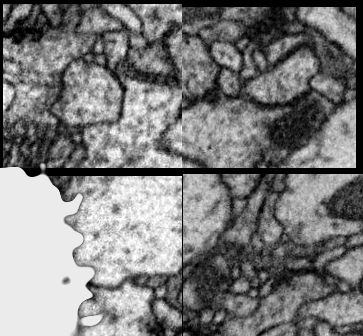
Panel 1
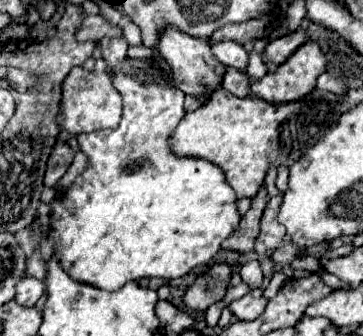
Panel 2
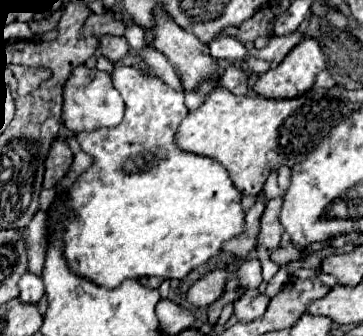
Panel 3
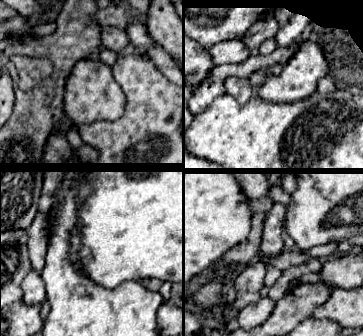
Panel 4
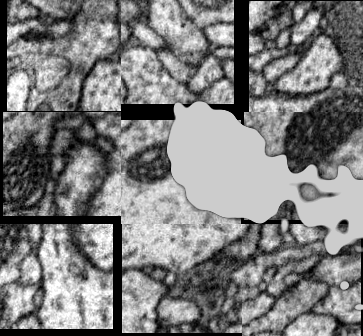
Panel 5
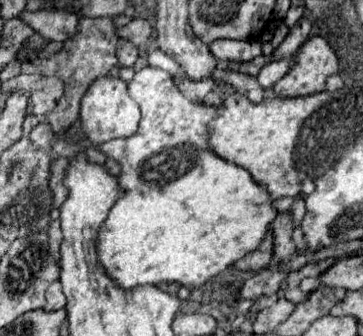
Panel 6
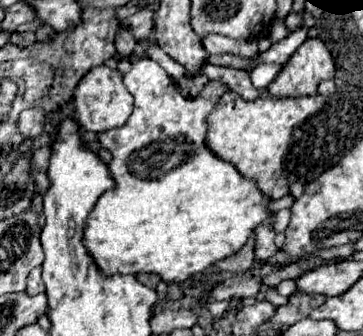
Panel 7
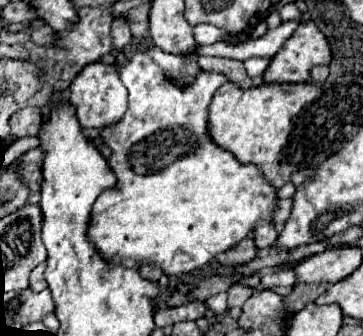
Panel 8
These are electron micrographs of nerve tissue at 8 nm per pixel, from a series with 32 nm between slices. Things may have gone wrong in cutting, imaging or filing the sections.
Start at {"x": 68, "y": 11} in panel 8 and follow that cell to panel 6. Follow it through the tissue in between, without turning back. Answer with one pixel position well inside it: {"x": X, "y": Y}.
{"x": 57, "y": 25}

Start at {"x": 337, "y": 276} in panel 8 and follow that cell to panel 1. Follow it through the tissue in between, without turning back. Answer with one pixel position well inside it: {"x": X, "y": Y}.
{"x": 354, "y": 265}

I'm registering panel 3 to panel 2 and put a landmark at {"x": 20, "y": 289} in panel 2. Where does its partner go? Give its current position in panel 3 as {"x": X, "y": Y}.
{"x": 20, "y": 289}

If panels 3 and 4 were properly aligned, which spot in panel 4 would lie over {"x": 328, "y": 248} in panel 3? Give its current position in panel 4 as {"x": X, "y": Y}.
{"x": 331, "y": 253}

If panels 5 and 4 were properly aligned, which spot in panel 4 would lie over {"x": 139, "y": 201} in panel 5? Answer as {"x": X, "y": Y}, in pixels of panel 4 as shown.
{"x": 135, "y": 199}

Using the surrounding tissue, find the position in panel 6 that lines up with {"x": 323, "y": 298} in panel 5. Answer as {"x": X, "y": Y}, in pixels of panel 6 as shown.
{"x": 341, "y": 301}

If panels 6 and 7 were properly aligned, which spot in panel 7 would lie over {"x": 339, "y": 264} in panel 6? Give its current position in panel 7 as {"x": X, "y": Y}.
{"x": 320, "y": 270}

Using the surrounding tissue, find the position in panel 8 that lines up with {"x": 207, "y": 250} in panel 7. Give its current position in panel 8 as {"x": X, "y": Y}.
{"x": 208, "y": 242}

